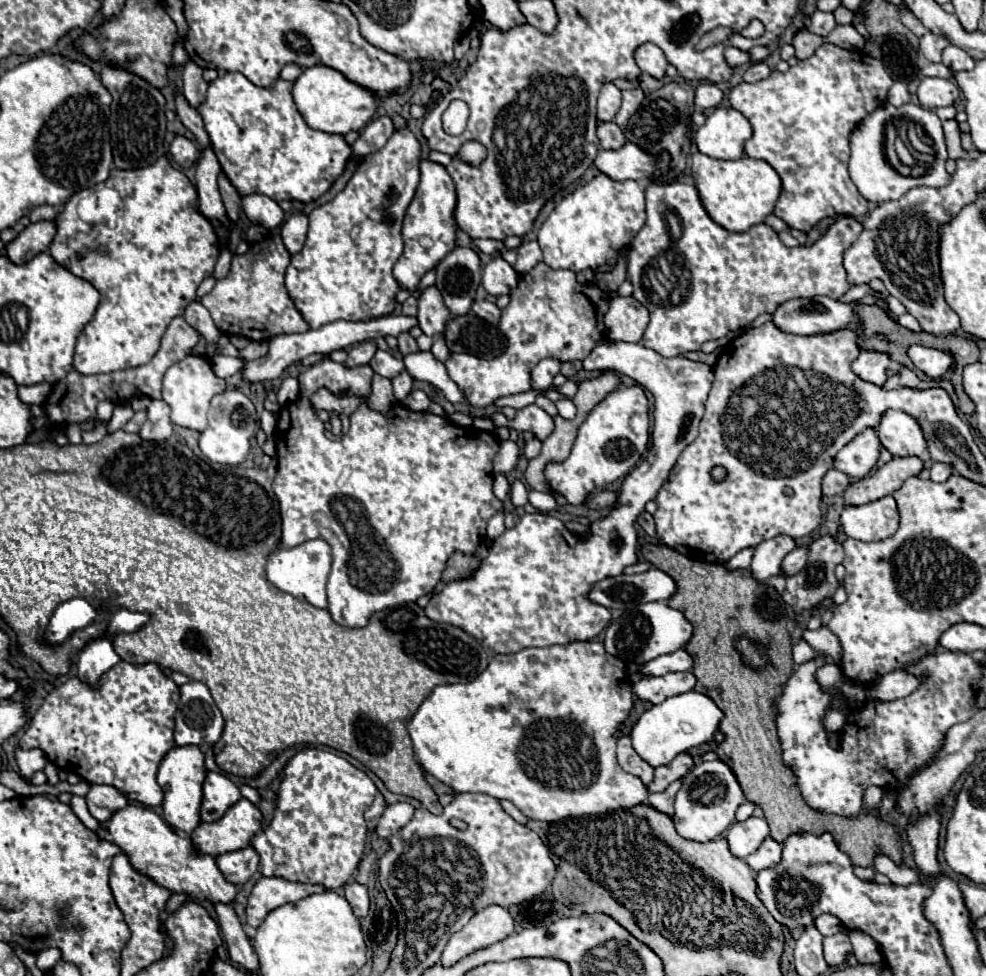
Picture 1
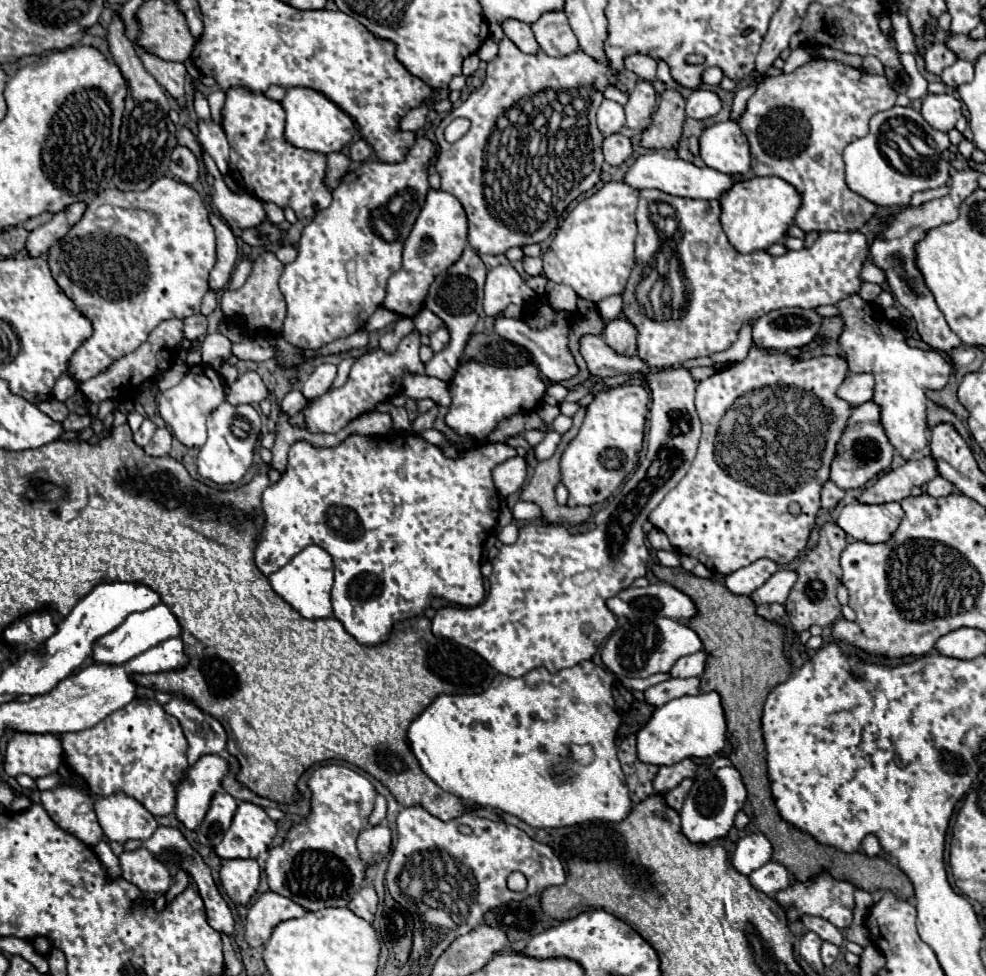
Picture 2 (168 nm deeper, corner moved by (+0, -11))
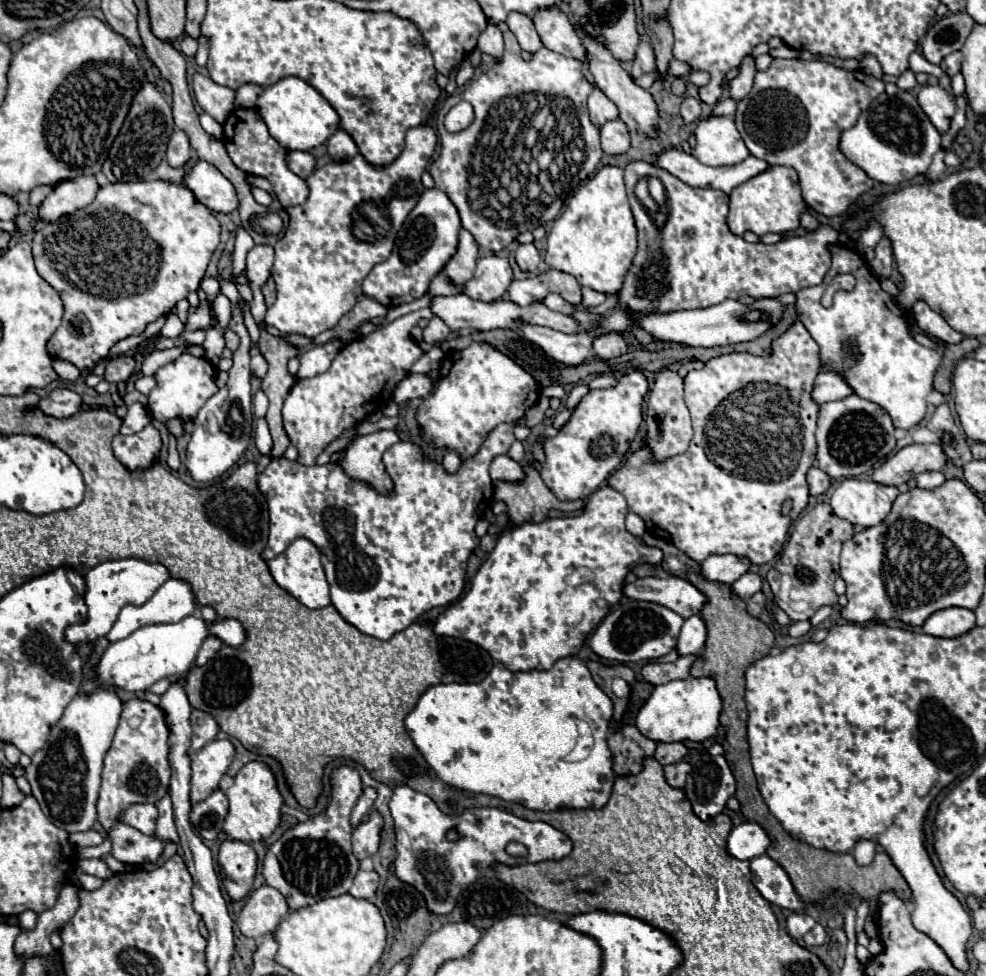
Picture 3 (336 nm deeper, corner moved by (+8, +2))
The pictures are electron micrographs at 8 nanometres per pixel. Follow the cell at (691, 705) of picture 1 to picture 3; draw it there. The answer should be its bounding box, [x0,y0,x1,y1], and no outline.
[636,678,722,742]

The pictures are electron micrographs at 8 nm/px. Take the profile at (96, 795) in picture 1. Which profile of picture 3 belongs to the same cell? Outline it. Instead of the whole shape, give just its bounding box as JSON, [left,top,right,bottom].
[118,804,158,834]

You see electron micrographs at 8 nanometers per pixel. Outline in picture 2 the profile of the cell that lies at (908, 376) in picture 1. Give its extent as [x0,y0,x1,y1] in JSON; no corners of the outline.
[830,401,894,489]

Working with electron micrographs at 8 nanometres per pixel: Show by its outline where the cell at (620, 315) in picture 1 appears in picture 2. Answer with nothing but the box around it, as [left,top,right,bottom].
[604,319,636,357]

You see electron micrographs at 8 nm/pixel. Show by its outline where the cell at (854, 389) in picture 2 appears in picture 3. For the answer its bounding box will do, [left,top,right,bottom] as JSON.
[812,370,854,404]

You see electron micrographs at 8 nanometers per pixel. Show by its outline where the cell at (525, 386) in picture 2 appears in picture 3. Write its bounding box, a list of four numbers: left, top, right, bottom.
[416,342,540,460]

